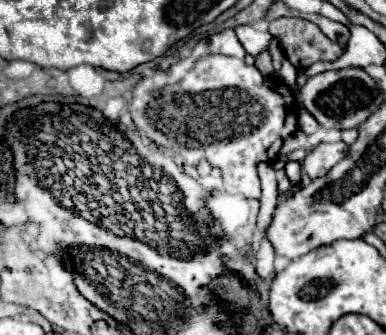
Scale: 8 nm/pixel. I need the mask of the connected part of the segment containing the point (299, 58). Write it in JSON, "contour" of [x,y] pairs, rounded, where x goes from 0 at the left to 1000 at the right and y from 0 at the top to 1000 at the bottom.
{"contour":[[[720,54],[699,66],[699,101],[720,113],[736,167],[767,209],[788,209],[824,179],[865,185],[886,143],[845,113],[829,84],[782,54]]]}

